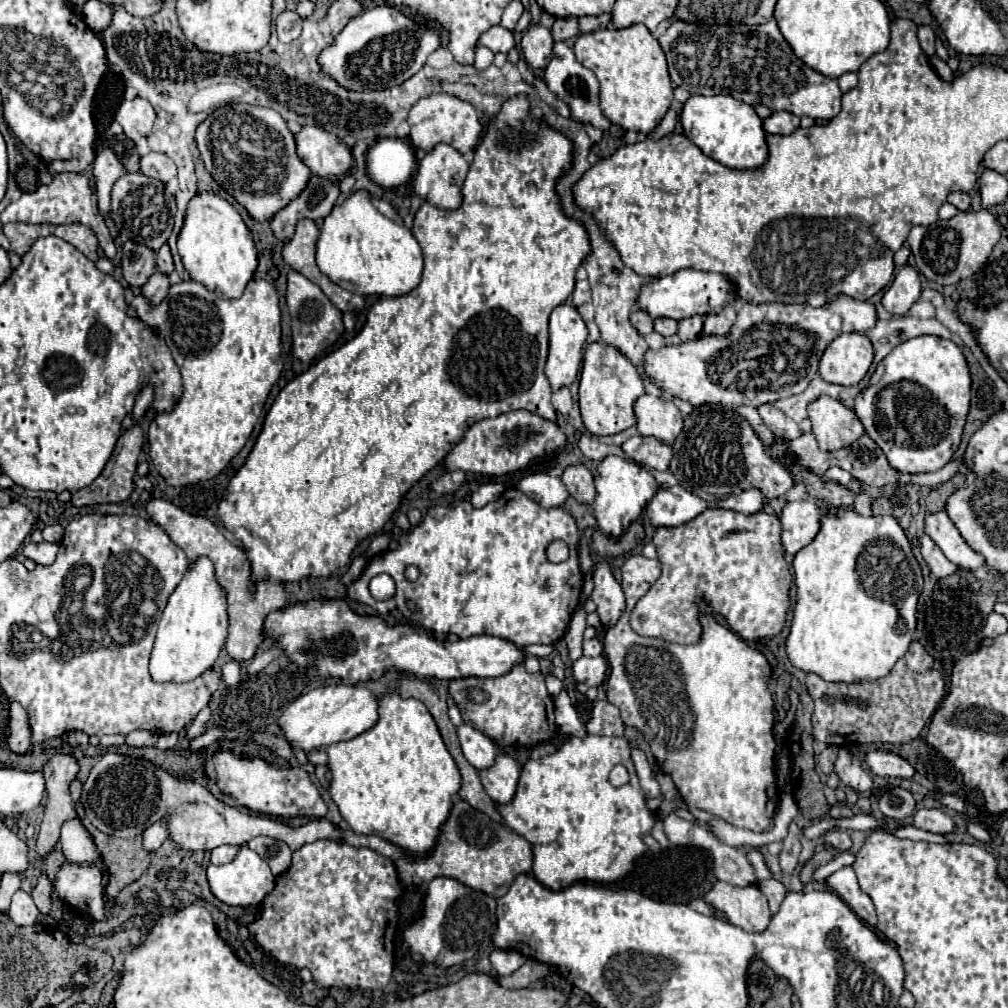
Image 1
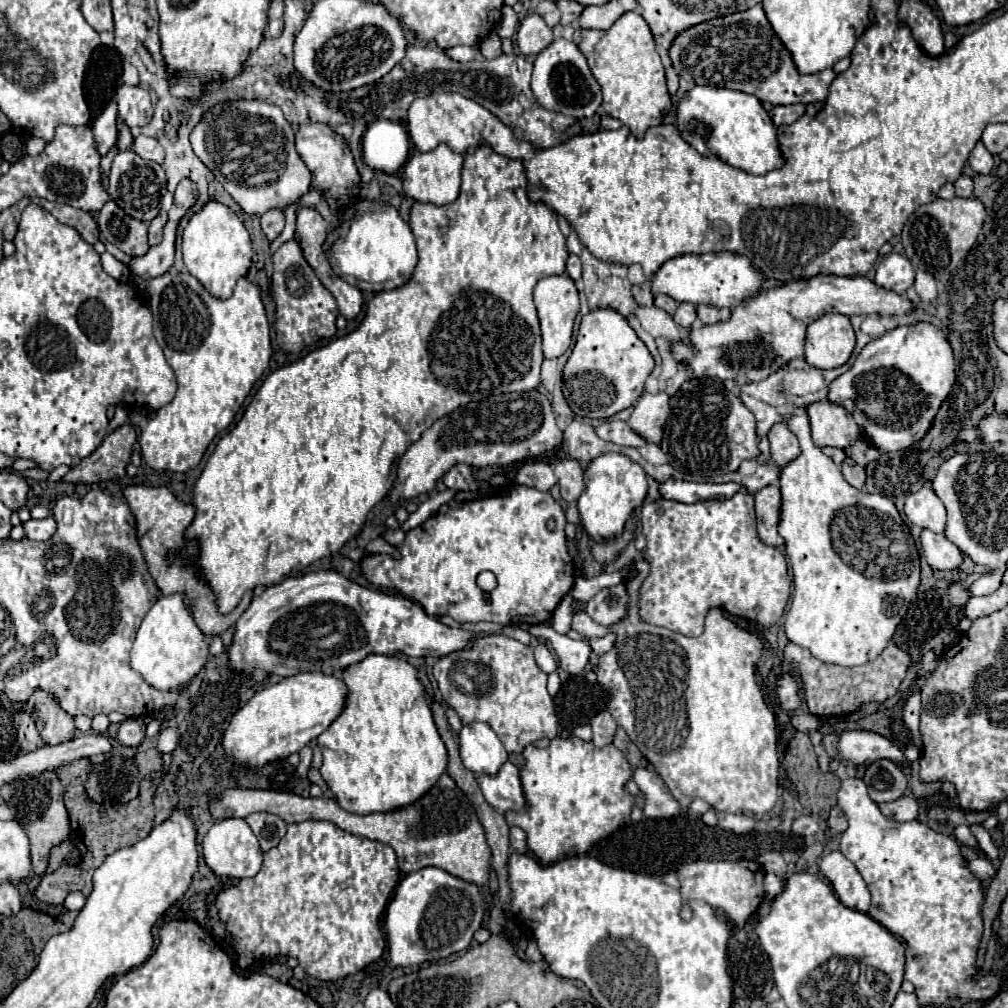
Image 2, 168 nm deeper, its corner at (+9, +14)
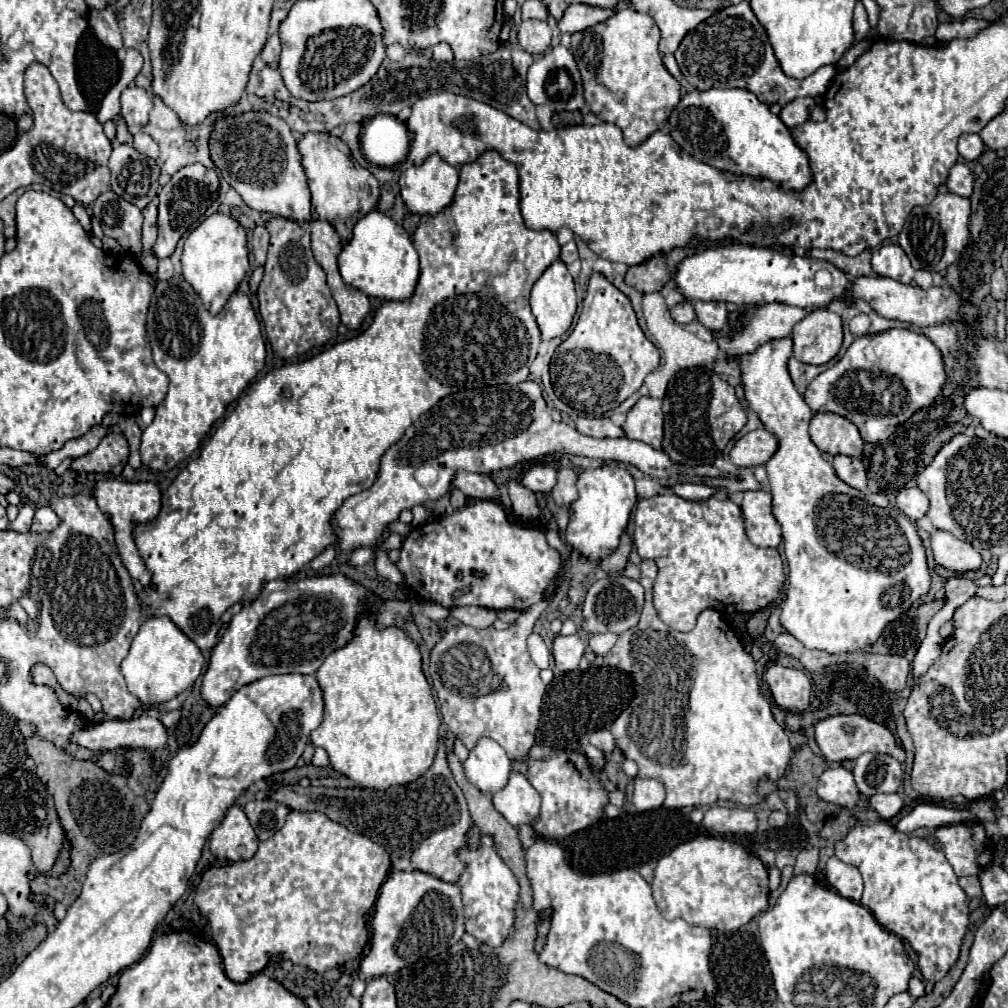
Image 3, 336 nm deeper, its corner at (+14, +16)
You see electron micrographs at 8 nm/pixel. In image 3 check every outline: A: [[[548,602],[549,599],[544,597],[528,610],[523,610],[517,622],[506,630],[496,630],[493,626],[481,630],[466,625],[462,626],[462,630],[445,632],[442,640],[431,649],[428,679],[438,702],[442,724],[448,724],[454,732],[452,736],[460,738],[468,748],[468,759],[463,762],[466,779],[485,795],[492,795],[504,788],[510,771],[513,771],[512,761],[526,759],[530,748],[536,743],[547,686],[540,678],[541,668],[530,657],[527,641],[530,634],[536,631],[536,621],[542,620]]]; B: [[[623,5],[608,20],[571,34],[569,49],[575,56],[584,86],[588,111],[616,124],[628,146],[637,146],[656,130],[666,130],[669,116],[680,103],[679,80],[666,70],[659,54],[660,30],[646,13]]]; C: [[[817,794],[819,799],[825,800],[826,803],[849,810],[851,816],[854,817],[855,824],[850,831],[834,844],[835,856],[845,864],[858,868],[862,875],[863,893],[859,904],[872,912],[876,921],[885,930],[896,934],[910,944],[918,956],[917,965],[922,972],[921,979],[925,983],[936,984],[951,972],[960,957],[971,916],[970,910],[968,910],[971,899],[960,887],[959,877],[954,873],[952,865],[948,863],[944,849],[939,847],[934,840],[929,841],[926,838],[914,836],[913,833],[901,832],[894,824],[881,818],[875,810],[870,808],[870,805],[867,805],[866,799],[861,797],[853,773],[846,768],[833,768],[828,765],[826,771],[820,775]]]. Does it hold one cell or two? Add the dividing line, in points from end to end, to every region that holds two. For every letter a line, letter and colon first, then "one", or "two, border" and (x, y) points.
A: two, border (470, 750), (475, 742), (482, 735), (485, 735), (491, 737), (503, 749), (511, 761)
B: one
C: one

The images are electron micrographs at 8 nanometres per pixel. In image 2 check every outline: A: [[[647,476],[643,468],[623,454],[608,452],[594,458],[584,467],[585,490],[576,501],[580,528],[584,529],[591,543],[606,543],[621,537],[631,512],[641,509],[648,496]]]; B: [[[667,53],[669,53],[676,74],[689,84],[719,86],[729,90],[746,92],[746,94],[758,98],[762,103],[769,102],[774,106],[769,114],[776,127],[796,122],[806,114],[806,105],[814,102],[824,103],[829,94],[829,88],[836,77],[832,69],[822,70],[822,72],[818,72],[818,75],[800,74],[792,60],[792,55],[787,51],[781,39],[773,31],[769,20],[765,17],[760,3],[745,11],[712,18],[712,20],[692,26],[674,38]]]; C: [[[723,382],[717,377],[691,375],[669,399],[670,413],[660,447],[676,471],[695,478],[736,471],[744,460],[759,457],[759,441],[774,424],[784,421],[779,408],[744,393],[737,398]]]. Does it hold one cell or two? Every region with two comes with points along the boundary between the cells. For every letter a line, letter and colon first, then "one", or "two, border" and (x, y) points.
A: one
B: two, border (805, 105), (798, 102), (774, 106)
C: two, border (740, 398), (742, 403), (754, 415), (755, 433), (758, 441)

